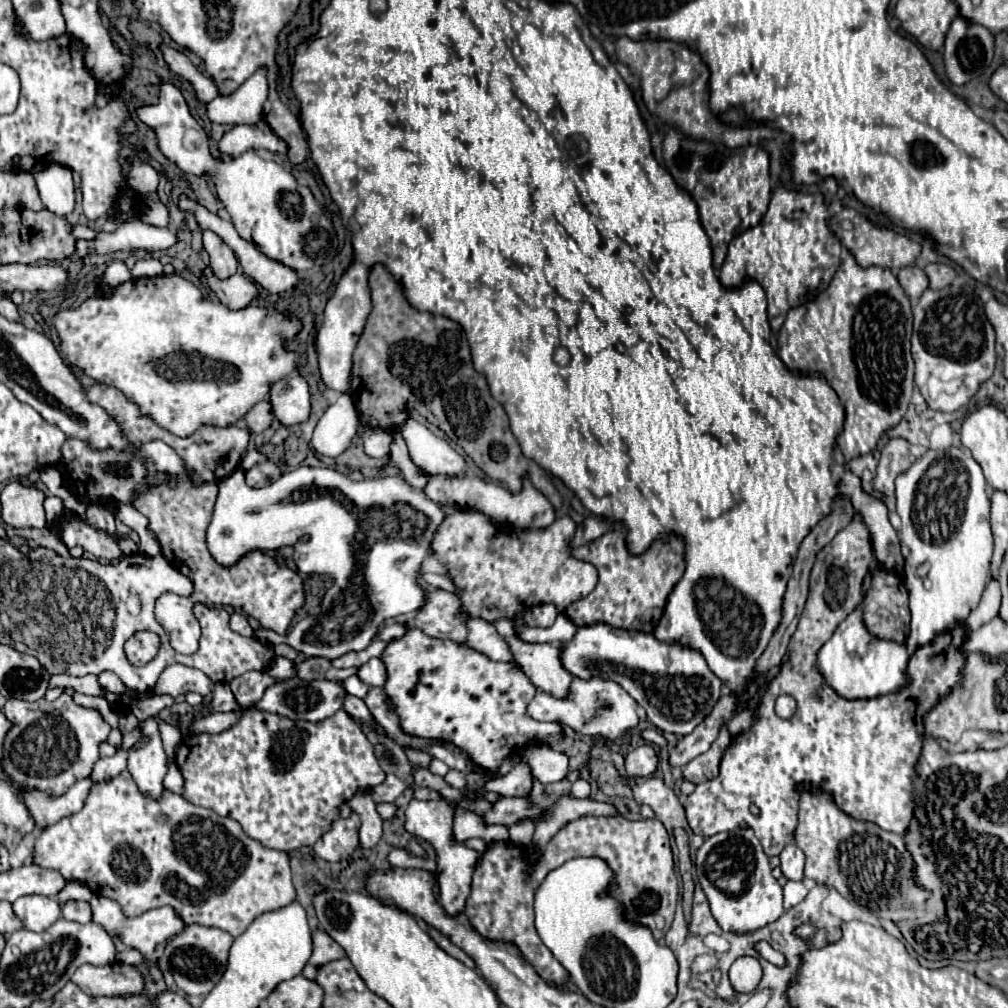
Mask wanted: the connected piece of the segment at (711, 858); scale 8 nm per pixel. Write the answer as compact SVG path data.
M751 830L721 832L703 842L697 850L697 878L707 894L711 912L725 932L747 934L759 930L785 914L783 890L771 876L769 858Z

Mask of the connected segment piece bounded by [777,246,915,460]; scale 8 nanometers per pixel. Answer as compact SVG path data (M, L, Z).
M843 246L841 264L833 274L829 286L809 302L803 302L789 310L783 328L777 338L777 354L789 370L821 370L833 390L839 394L847 418L845 430L839 438L839 448L847 460L869 454L881 434L899 424L907 412L913 394L913 358L911 358L911 330L913 312L907 294L899 286L895 274L889 268L861 268L853 254Z

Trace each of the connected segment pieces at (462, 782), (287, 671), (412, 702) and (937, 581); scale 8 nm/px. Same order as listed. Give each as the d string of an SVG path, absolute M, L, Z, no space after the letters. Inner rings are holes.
M449 770L447 776L445 776L445 780L447 780L449 786L453 786L453 788L459 790L465 790L465 786L467 786L465 775L459 772L459 770Z
M277 656L277 658L273 660L273 664L269 666L267 674L269 674L271 678L275 678L275 680L287 680L289 676L295 674L295 666L293 666L291 660Z
M409 628L403 638L391 640L383 650L381 660L387 668L385 692L395 704L395 712L399 714L403 732L427 740L451 742L465 750L471 762L475 762L475 766L483 766L483 770L497 770L505 756L509 756L517 748L523 748L525 744L545 742L553 746L563 736L559 724L537 722L527 716L525 708L537 694L537 688L529 682L529 678L521 672L517 664L495 662L467 646L455 644L451 640L431 638L419 628Z
M949 448L949 450L927 450L923 454L923 458L919 462L915 462L909 470L905 470L897 480L895 480L895 486L897 486L897 514L901 516L901 542L907 544L909 548L909 556L905 558L905 570L903 570L903 578L905 578L905 586L907 586L907 592L909 592L909 610L911 610L911 632L907 636L907 650L915 650L927 642L931 642L935 638L935 634L943 632L943 630L951 630L955 622L963 622L967 620L969 612L979 604L981 600L981 594L985 590L985 584L987 584L987 578L989 578L989 570L991 570L991 554L993 554L993 534L991 534L991 524L989 524L989 514L991 514L991 500L987 496L987 482L983 478L983 470L981 466L975 462L975 458L971 458L971 452L965 450L965 448ZM921 564L927 564L929 570L925 574L917 574L917 568Z

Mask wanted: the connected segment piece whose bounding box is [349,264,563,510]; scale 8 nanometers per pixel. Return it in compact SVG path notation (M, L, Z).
M373 264L369 272L369 290L373 310L353 352L349 388L363 420L371 426L397 428L411 416L413 408L431 424L439 426L451 442L461 446L491 480L501 482L511 492L517 494L523 488L521 474L533 468L535 490L559 510L563 500L549 474L523 456L519 442L511 434L503 406L491 398L487 378L473 368L463 328L441 314L419 312L413 308L403 296L401 284L383 264Z

